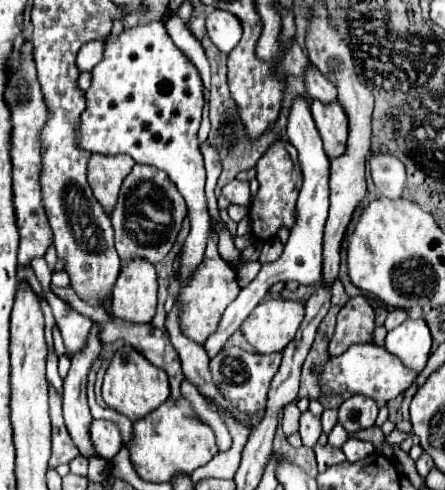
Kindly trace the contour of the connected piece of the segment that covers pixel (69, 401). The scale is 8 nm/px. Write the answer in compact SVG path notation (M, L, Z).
M94 323L90 337L88 337L88 345L84 347L84 351L74 355L72 367L64 381L64 421L66 421L72 441L80 449L82 457L98 455L92 445L92 439L90 439L92 415L90 415L88 401L86 401L86 375L88 375L94 359L102 351L100 341L96 341L96 329L98 329L98 325Z

